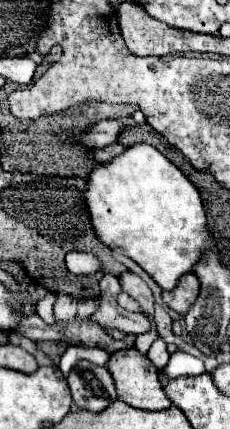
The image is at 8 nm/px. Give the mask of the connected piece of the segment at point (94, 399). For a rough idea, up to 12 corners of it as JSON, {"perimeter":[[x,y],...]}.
{"perimeter":[[78,361],[68,387],[80,409],[98,413],[116,401],[106,365]]}

